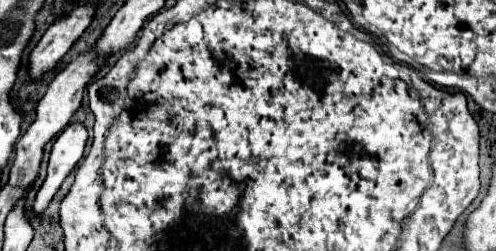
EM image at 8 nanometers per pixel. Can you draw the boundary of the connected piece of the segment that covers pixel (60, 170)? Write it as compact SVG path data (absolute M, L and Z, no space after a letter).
M71 122L67 128L63 128L63 132L55 140L51 156L49 156L47 180L43 182L43 186L37 192L35 202L33 202L33 210L37 214L41 214L49 206L51 198L55 196L55 192L59 190L59 186L67 178L67 174L83 158L85 144L87 144L87 130L81 122Z

